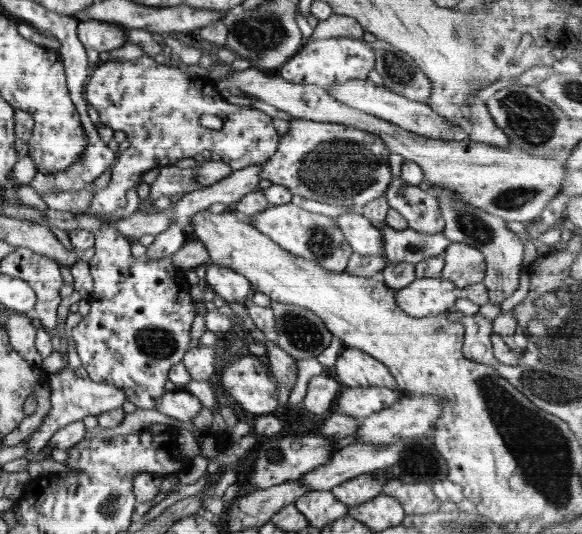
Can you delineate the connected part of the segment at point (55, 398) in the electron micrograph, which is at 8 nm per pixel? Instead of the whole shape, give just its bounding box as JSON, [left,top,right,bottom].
[27,369,126,456]

